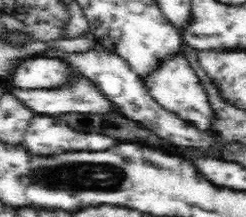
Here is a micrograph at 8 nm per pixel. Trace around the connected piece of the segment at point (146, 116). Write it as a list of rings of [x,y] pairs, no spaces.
[[[98,42],[90,49],[84,52],[72,52],[54,47],[48,49],[43,56],[62,59],[71,64],[77,72],[83,74],[90,80],[104,96],[113,103],[115,110],[120,111],[126,118],[136,120],[136,122],[148,122],[145,124],[160,134],[162,138],[172,140],[174,144],[180,146],[218,146],[216,140],[212,140],[208,134],[200,134],[200,130],[194,126],[188,126],[182,122],[176,113],[166,110],[162,105],[156,102],[156,99],[150,95],[148,87],[145,85],[138,74],[136,74],[130,65],[118,54],[116,54],[107,44],[100,45]]]

